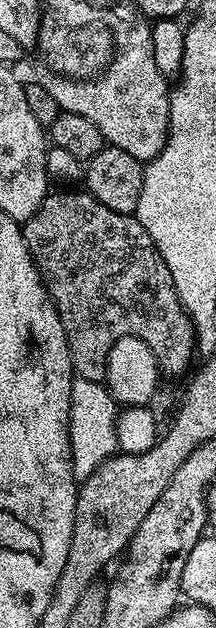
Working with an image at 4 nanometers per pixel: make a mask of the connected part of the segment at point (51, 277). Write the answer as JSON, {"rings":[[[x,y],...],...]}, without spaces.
{"rings":[[[80,190],[81,192],[57,192],[50,191],[45,197],[45,201],[39,206],[39,210],[35,210],[35,214],[31,214],[29,220],[24,221],[23,231],[25,233],[25,241],[29,247],[29,253],[33,256],[33,260],[37,263],[37,268],[41,272],[41,281],[45,284],[45,289],[49,291],[49,298],[53,301],[53,305],[57,307],[57,313],[61,319],[61,325],[65,331],[65,337],[69,343],[69,357],[73,359],[73,371],[77,374],[89,374],[93,367],[97,364],[97,355],[102,355],[103,348],[97,344],[89,344],[89,328],[94,328],[97,332],[106,332],[110,341],[123,338],[124,336],[134,336],[142,339],[143,342],[154,352],[154,358],[162,373],[177,376],[189,363],[193,360],[193,352],[197,348],[197,334],[193,331],[193,319],[189,317],[185,307],[181,305],[180,298],[177,297],[175,286],[171,282],[171,270],[167,270],[167,262],[163,262],[161,255],[157,253],[157,247],[153,244],[151,234],[147,234],[147,230],[143,230],[143,226],[137,221],[136,215],[128,216],[127,214],[119,214],[115,210],[107,210],[107,206],[103,206],[103,202],[96,200],[88,190]]]}

